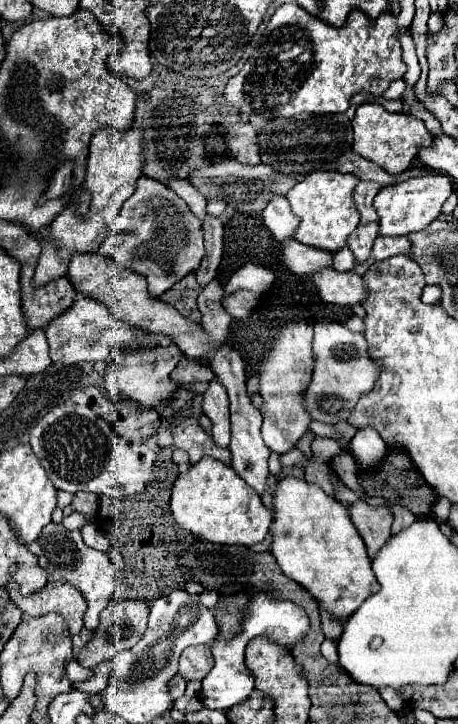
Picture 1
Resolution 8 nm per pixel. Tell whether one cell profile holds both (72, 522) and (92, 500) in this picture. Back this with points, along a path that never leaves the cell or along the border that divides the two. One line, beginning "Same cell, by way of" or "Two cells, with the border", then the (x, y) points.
Two cells, with the border (63, 516), (69, 516), (72, 512), (78, 511), (81, 514), (84, 514), (89, 519), (89, 522)

